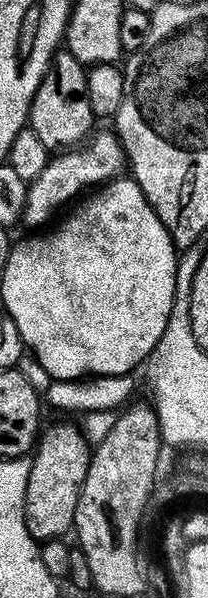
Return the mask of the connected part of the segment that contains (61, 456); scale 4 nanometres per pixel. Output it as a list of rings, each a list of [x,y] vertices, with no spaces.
[[[78,425],[75,426],[55,426],[52,430],[44,429],[33,450],[35,458],[30,459],[31,471],[25,488],[23,519],[28,535],[40,544],[62,539],[64,537],[63,533],[66,530],[68,533],[75,524],[77,496],[81,492],[81,484],[85,484],[85,472],[89,472],[93,449],[86,433]]]

